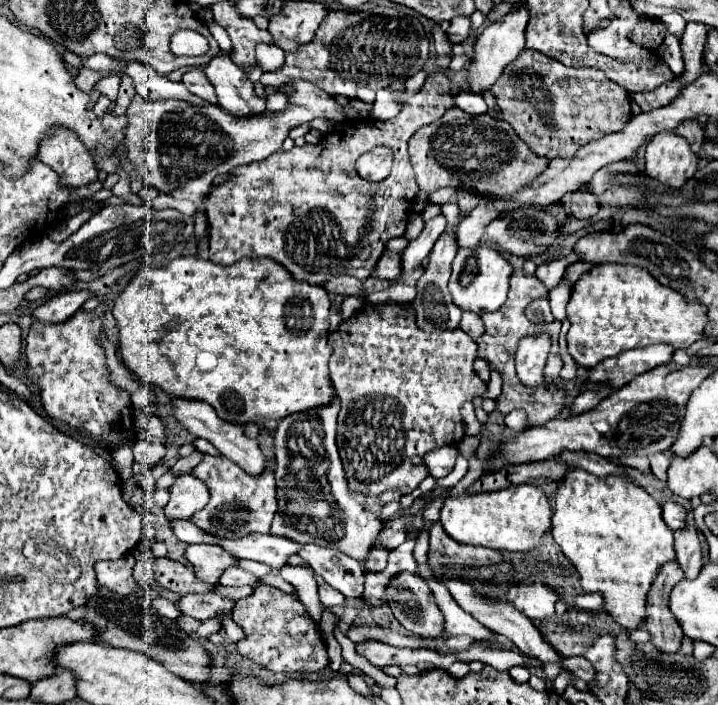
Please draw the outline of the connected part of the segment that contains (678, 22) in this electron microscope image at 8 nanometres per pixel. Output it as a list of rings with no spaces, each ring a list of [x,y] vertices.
[[[666,14],[660,20],[666,24],[668,32],[674,34],[682,42],[682,34],[684,34],[684,28],[686,28],[686,20],[680,14]]]

